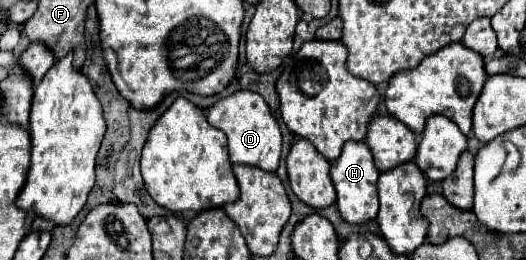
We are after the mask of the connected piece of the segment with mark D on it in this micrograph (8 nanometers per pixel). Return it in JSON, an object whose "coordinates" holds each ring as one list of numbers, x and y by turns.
{"coordinates":[[239,90,227,98,221,98,209,108,207,120,227,134,229,156,233,164,257,166,267,172,277,170,281,158,281,130,261,94,251,90]]}

